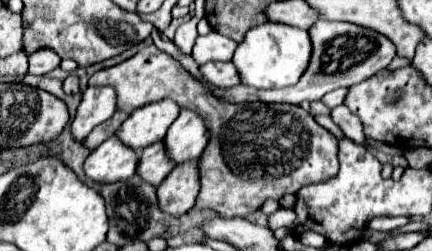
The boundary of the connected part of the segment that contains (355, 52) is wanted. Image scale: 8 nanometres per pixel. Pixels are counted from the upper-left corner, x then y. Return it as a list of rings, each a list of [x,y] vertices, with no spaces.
[[[319,20],[311,30],[309,30],[311,38],[313,38],[313,58],[309,62],[309,70],[305,70],[305,74],[301,76],[301,82],[297,82],[295,86],[289,88],[279,88],[279,90],[257,90],[251,86],[233,86],[233,88],[217,88],[213,84],[209,84],[203,74],[199,72],[197,62],[193,60],[191,54],[183,54],[173,42],[161,38],[157,34],[155,46],[159,50],[163,50],[165,54],[173,56],[195,80],[199,80],[215,98],[223,100],[223,102],[231,102],[231,104],[243,104],[243,102],[287,102],[287,104],[301,104],[303,100],[313,102],[313,100],[321,100],[327,92],[343,88],[343,86],[353,86],[359,84],[371,76],[375,76],[379,70],[387,68],[389,62],[397,56],[397,48],[395,44],[383,36],[377,34],[375,30],[357,26],[357,24],[349,24],[349,22],[327,22],[327,20]]]

